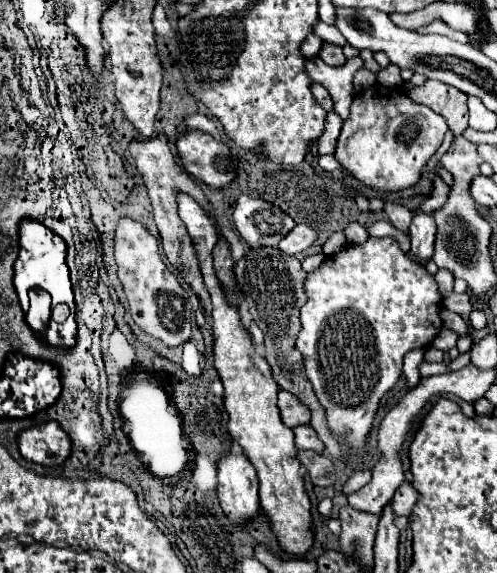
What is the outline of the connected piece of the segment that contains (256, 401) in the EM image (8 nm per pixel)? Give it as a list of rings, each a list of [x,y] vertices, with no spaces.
[[[179,193],[179,217],[187,225],[189,235],[193,237],[205,287],[213,299],[213,327],[215,327],[215,369],[225,387],[225,409],[229,413],[229,435],[233,441],[239,443],[243,455],[251,461],[259,477],[259,497],[261,497],[261,511],[267,515],[271,529],[277,533],[279,547],[295,557],[305,557],[307,551],[313,547],[313,517],[311,517],[311,503],[309,495],[303,485],[301,477],[301,463],[297,461],[297,447],[293,443],[293,431],[287,429],[281,421],[277,409],[277,391],[275,379],[271,377],[271,369],[263,357],[259,357],[253,349],[251,335],[243,327],[239,313],[227,305],[223,285],[215,277],[213,257],[211,251],[217,243],[217,231],[211,225],[211,219],[205,215],[203,207],[193,201],[189,195]]]

